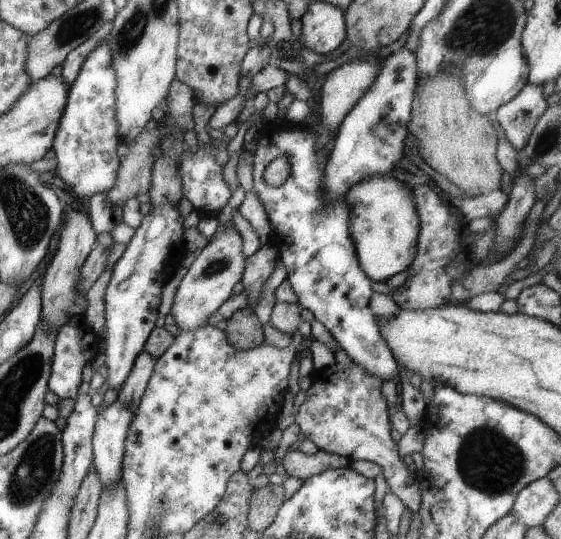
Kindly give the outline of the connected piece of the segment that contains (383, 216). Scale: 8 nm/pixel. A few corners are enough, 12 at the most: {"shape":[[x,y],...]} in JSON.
{"shape":[[389,177],[345,193],[363,274],[385,283],[416,255],[418,218]]}

